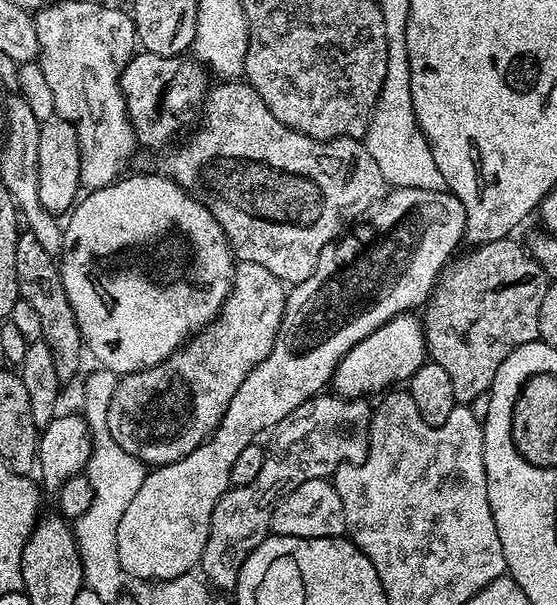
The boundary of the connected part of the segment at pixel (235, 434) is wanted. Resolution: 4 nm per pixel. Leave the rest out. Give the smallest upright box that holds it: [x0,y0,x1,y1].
[117,187,459,581]

